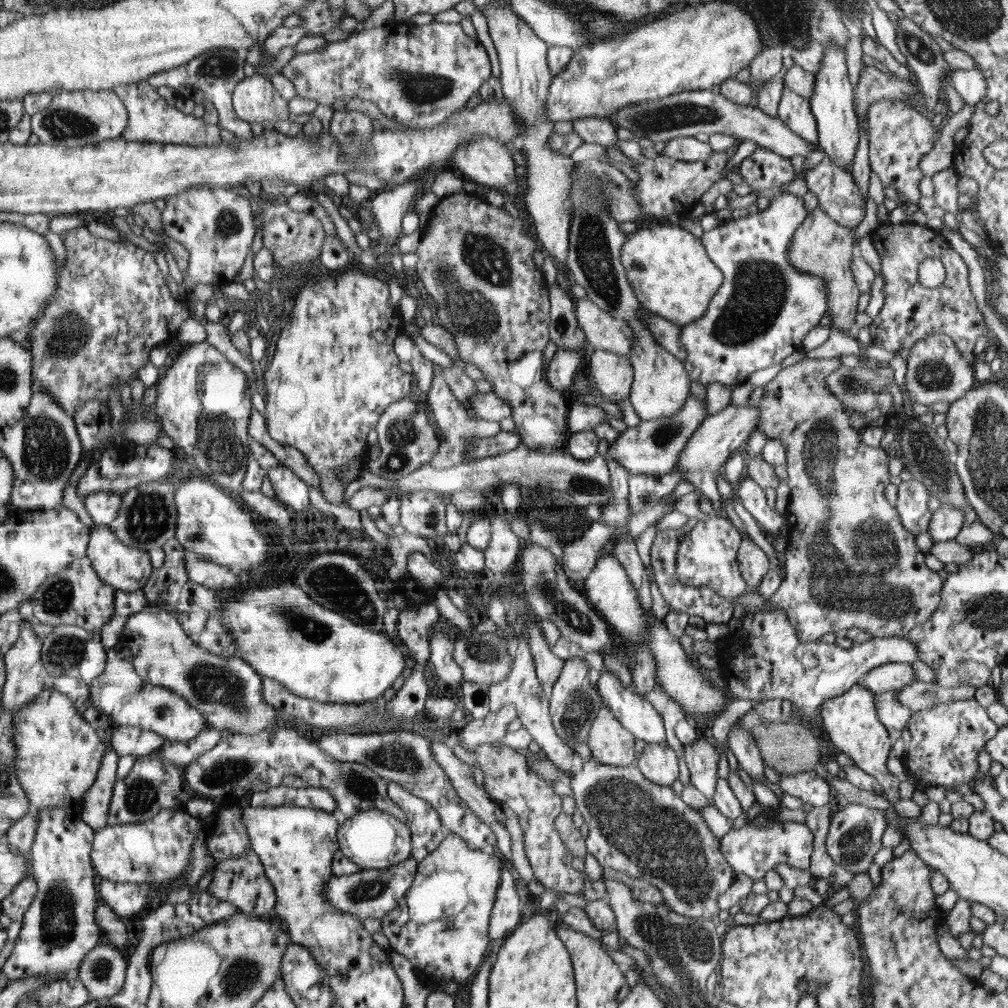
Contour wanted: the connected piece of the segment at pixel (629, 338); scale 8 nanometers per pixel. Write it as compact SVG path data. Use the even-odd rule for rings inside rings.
M578 298L574 314L590 350L602 349L630 357L634 348L634 331L624 319L616 318L588 298Z

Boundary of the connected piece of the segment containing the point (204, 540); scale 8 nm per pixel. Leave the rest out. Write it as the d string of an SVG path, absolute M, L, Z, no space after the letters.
M205 477L184 478L178 483L173 480L173 485L175 486L174 503L177 507L175 537L182 543L186 552L192 551L204 555L204 560L226 566L235 574L241 570L250 571L252 567L256 567L256 562L262 563L262 560L266 558L266 548L269 546L266 546L262 534L256 530L252 518L228 496L228 491L222 492L222 488L218 488L218 485Z

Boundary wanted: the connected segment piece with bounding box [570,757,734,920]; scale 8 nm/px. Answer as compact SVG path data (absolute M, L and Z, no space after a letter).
M592 757L584 762L582 770L572 773L570 786L576 804L575 810L582 814L589 830L585 840L587 852L592 854L603 868L626 872L632 878L646 880L659 888L664 904L682 917L707 920L716 918L716 900L734 882L731 863L722 858L718 838L708 826L704 826L702 816L694 808L690 808L680 794L672 790L672 786L660 786L640 774L638 769L637 766L610 766Z

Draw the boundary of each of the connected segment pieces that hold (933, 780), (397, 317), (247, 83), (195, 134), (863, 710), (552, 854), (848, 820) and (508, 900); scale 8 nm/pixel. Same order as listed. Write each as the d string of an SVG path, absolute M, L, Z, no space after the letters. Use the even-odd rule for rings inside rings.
M971 699L938 703L927 710L911 714L907 724L911 740L902 762L908 774L922 779L926 786L944 786L948 790L959 784L971 784L979 770L980 751L998 732L996 723L989 718L987 709Z
M360 267L353 268L346 271L346 269L329 270L331 274L328 278L321 278L319 282L310 282L298 288L296 293L295 304L290 313L290 323L280 331L278 341L276 342L276 350L270 367L265 371L265 389L268 392L266 398L266 423L268 435L276 442L292 446L296 448L306 461L312 466L312 469L319 474L322 495L333 505L340 506L343 502L347 502L350 496L351 488L344 489L341 486L342 480L339 478L339 468L355 462L359 456L365 456L367 462L371 460L367 457L368 452L368 434L372 434L372 430L376 430L379 423L380 416L387 410L394 402L409 398L412 390L416 390L416 374L408 373L404 370L404 366L400 366L400 360L396 354L396 338L405 334L404 332L404 318L401 316L400 307L392 306L392 286L388 285L385 278L380 278L376 274L369 274L364 272Z
M252 75L245 77L234 93L233 108L241 119L252 124L290 119L288 101L275 90L270 78Z
M147 81L121 85L114 92L123 100L128 110L128 125L122 137L128 142L158 142L158 144L192 144L192 146L218 146L223 140L218 125L206 124L193 114L182 114L180 110L166 104Z
M858 683L854 684L844 694L824 700L818 717L830 737L830 742L841 752L848 754L858 768L873 776L882 786L884 801L894 804L900 800L900 778L890 773L886 765L891 749L890 736L886 727L878 719L874 698L873 692Z
M457 730L451 736L451 740L455 754L471 766L471 769L474 769L474 763L478 763L480 769L484 770L483 786L496 804L504 802L504 806L511 807L518 815L523 831L525 853L535 879L546 889L550 888L557 893L581 894L588 876L584 870L572 872L572 852L562 842L556 830L557 816L564 814L564 798L556 793L556 786L552 786L552 781L540 778L534 770L530 770L526 756L512 747L492 746L492 742L488 742L468 752L460 746L460 734ZM454 735L457 735L457 738Z
M844 803L842 811L832 816L826 837L826 850L830 858L853 873L868 873L872 858L882 846L882 834L887 828L885 812L880 809L866 809L858 803Z
M502 867L502 870L504 872L500 877L500 886L496 889L489 930L489 939L492 943L497 943L497 946L522 922L522 904L514 886L516 876L505 867Z

